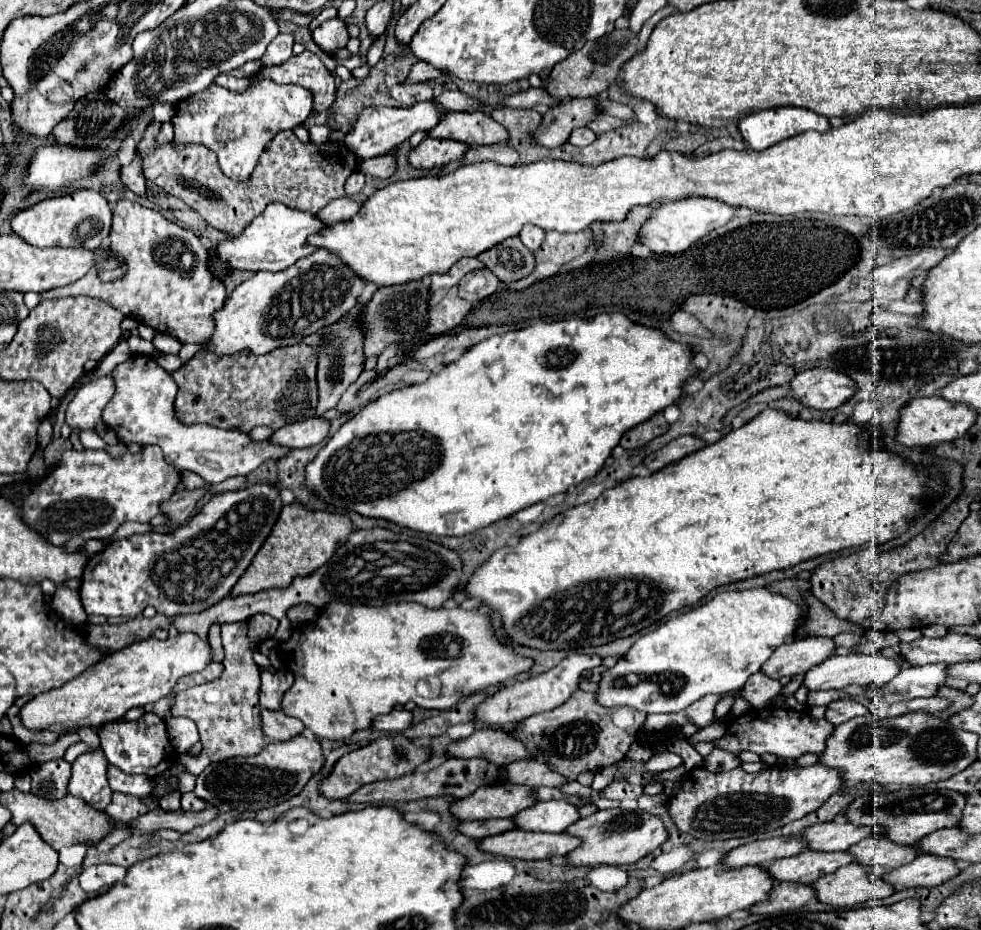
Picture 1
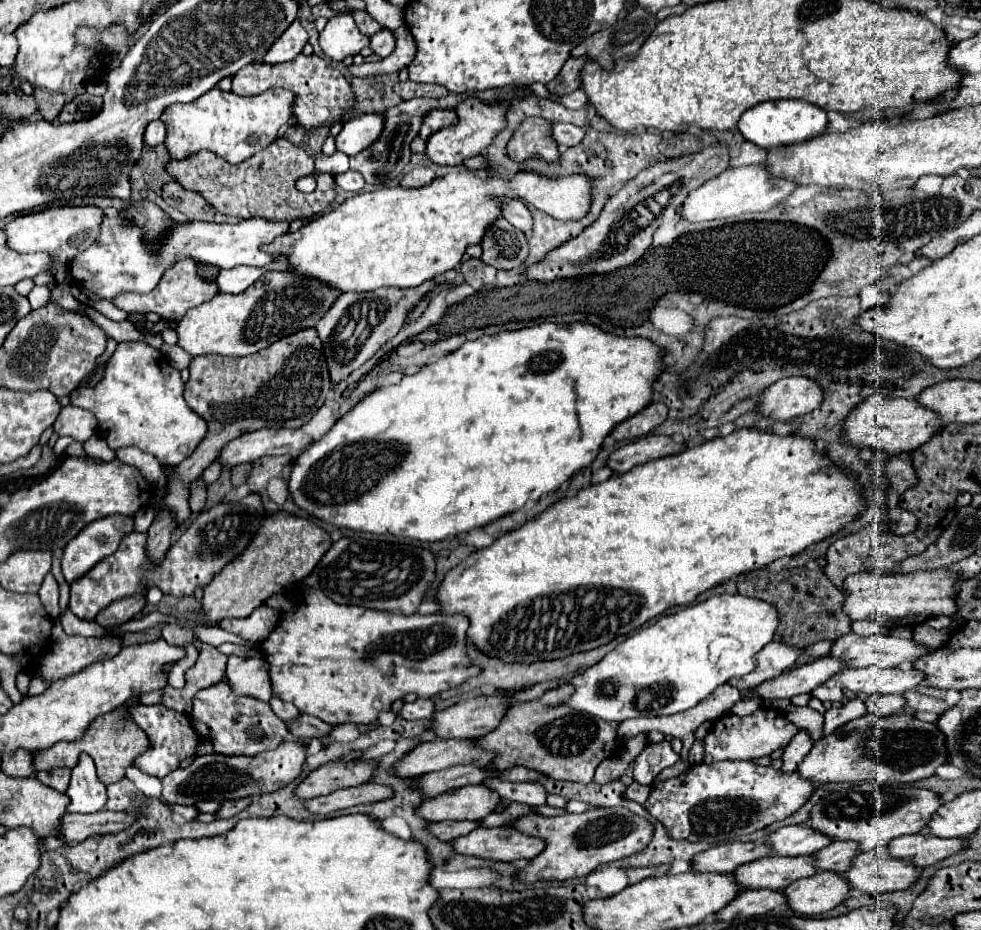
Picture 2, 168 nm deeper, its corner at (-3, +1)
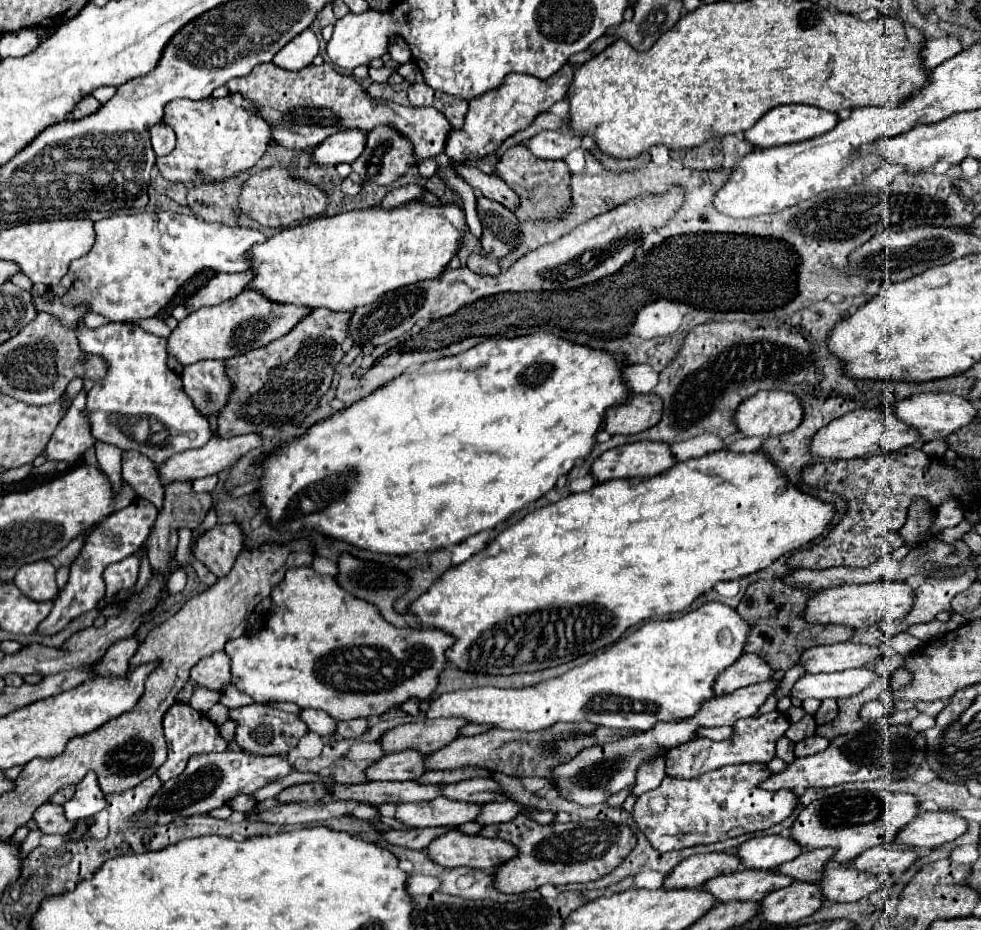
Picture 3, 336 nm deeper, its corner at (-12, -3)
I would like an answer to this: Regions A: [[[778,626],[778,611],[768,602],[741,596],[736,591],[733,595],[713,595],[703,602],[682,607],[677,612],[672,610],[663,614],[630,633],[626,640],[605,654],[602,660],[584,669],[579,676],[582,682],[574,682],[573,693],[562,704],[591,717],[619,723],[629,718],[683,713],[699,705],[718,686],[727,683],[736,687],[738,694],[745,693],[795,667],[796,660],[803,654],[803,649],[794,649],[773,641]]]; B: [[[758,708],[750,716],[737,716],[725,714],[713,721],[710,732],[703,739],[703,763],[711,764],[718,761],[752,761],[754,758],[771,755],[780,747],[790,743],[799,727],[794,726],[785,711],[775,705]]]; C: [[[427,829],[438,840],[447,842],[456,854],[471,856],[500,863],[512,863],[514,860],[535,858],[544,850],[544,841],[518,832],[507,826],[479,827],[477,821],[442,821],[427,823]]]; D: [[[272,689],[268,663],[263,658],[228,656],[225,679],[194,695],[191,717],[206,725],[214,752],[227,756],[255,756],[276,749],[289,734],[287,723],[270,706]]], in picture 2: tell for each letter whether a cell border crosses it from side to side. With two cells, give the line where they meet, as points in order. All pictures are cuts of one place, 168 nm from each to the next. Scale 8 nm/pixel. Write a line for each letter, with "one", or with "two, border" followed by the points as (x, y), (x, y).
A: two, border (773, 641), (770, 641), (755, 655), (753, 669), (742, 676), (734, 676), (726, 682)
B: one
C: two, border (479, 827), (456, 837), (449, 843)
D: two, border (225, 678), (227, 685), (235, 693), (254, 697), (268, 703)

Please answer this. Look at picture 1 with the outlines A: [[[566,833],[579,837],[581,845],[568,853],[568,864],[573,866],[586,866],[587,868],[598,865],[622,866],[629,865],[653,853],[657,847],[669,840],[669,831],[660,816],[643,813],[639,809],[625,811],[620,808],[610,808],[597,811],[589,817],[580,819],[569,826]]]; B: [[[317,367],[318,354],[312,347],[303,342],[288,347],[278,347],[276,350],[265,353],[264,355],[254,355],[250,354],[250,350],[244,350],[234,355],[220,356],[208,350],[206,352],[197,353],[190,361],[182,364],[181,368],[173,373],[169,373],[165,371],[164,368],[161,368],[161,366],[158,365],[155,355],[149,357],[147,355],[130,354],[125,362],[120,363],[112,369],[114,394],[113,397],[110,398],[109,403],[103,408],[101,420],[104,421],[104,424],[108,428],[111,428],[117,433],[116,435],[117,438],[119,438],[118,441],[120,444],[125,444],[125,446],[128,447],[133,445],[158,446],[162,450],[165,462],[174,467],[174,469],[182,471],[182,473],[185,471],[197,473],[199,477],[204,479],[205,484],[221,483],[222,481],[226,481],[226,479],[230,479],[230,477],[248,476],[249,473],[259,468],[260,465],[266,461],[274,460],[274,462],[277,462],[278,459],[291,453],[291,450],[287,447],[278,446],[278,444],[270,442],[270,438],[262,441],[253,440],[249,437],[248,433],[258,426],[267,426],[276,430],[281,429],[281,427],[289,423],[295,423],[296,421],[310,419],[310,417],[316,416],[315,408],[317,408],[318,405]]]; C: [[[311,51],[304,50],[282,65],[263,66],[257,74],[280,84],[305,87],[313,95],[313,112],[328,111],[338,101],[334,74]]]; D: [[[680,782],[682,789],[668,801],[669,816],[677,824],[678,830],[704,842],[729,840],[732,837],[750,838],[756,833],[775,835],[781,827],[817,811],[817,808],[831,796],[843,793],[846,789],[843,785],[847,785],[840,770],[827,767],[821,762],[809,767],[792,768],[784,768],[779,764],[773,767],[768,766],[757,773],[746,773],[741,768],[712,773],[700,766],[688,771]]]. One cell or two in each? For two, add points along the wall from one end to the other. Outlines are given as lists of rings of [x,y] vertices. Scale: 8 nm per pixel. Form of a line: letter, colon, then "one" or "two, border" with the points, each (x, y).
A: one
B: two, border (170, 373), (177, 387), (174, 414), (180, 422), (186, 425), (211, 424), (247, 433)
C: one
D: one

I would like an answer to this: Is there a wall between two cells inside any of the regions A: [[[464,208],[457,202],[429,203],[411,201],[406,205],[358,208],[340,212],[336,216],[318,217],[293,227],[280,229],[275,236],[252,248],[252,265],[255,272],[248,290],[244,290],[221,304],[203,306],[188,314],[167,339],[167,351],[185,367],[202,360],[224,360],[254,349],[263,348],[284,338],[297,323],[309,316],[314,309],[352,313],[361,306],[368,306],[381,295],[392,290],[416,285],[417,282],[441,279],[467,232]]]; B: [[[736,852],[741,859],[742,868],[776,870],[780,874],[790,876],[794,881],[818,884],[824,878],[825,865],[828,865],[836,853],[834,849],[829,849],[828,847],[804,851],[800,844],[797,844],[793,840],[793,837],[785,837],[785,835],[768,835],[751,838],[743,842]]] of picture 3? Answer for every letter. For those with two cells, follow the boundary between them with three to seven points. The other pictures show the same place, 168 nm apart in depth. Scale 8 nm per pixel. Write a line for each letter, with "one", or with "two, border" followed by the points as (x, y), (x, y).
A: two, border (248, 289), (254, 289), (274, 301), (309, 305), (314, 308)
B: two, border (803, 850), (792, 860), (781, 864), (775, 869)

